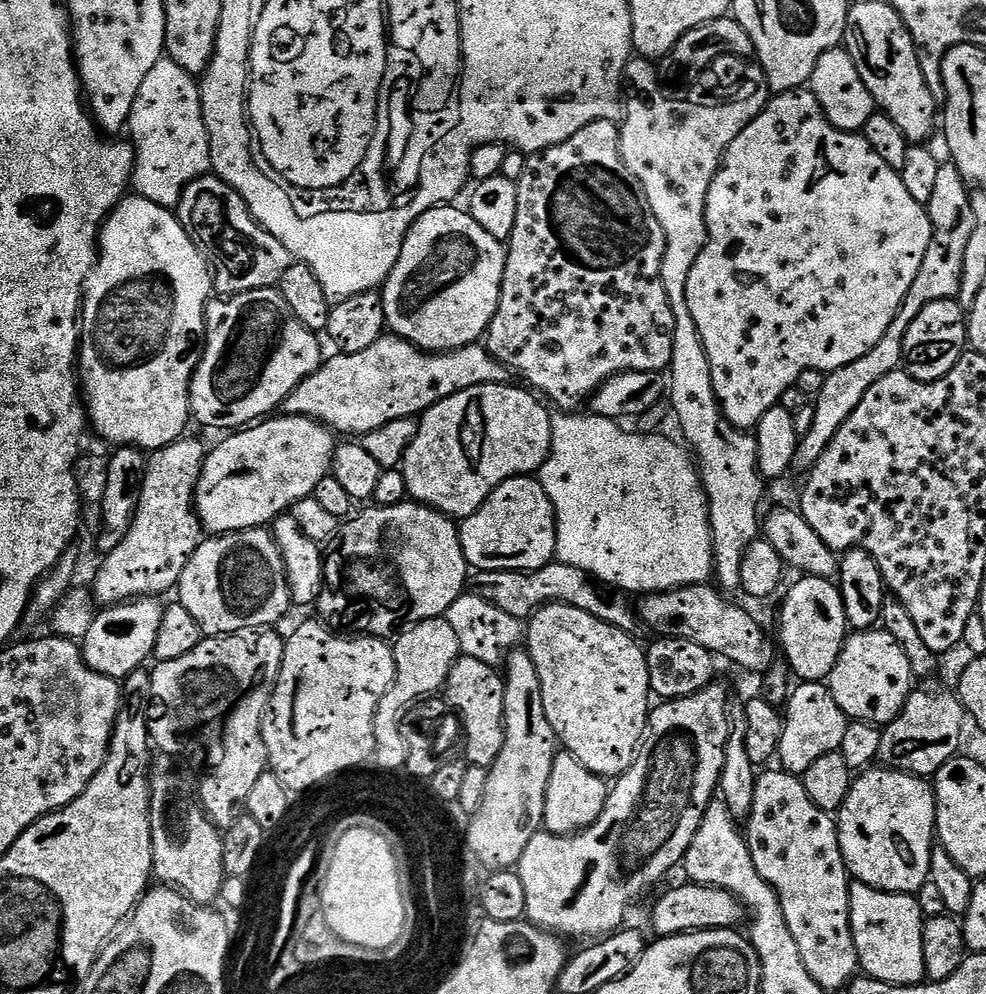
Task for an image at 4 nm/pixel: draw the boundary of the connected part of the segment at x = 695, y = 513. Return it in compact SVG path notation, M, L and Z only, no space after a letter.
M560 410L555 413L552 417L552 445L550 446L550 454L546 458L546 462L540 467L538 473L538 479L542 490L546 490L546 494L550 498L550 502L554 506L556 511L556 554L555 559L561 564L566 566L578 566L578 570L582 570L586 574L590 574L594 578L598 578L604 584L609 585L613 588L619 588L621 592L627 592L629 594L635 594L635 592L640 592L639 594L651 594L654 592L672 592L676 588L689 588L695 584L707 584L713 579L714 576L714 561L712 559L712 527L708 521L708 496L704 493L704 485L700 483L700 473L698 471L697 465L693 462L693 459L689 456L689 453L685 451L683 447L679 448L678 445L674 444L672 441L667 440L664 434L657 434L652 436L644 436L642 433L635 430L629 430L623 428L625 426L623 423L617 422L615 420L609 420L606 417L600 417L593 414L586 414L586 416L576 416L580 414L573 414L568 410Z

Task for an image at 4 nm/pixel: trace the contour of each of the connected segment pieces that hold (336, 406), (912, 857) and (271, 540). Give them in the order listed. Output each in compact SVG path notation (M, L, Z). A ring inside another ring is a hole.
M385 334L378 338L378 342L374 342L374 346L358 350L358 354L332 354L329 360L327 357L317 372L307 376L288 395L282 408L289 416L308 416L312 420L319 420L336 434L363 434L378 430L378 426L386 426L386 422L394 422L398 418L419 417L430 406L442 402L442 398L450 398L462 390L470 390L470 386L506 384L509 380L508 367L494 359L487 347L479 343L467 344L465 348L456 348L453 352L425 352L398 335Z
M869 767L853 779L850 794L837 812L836 821L843 861L857 883L884 892L913 895L929 881L930 858L936 842L936 794L927 779L895 768Z
M267 527L247 528L241 532L225 532L201 539L198 550L186 562L178 585L178 602L190 610L194 622L198 622L205 637L244 634L249 630L264 630L276 623L293 607L292 587L284 569L284 559L276 545L276 539Z

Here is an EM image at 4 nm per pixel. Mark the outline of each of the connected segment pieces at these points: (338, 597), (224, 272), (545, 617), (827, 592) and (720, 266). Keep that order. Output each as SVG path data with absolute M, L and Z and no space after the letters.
M405 502L403 504L395 504L394 506L368 506L365 512L357 511L341 527L334 543L331 545L332 553L329 551L324 557L324 585L320 591L320 597L316 599L314 605L315 611L318 610L319 619L327 624L329 628L340 634L363 634L365 636L374 636L377 638L392 638L404 631L406 628L412 627L413 624L420 624L424 620L439 620L445 615L448 607L454 601L466 592L464 583L469 583L470 569L464 551L462 550L462 542L460 541L460 530L457 521L451 516L445 516L443 512L437 508L428 508L424 504L415 502Z
M215 174L199 176L194 182L190 182L186 186L186 190L182 190L182 198L174 211L179 216L180 224L186 230L186 234L190 234L193 242L207 256L214 277L215 291L221 297L237 296L250 290L276 288L282 274L286 274L288 267L294 263L286 246L282 246L282 242L278 242L278 238L274 238L274 234L267 232L252 217L252 212L246 206L244 199L227 182Z
M558 603L539 608L526 624L526 642L528 640L526 651L530 654L530 658L538 670L538 678L542 682L542 706L546 706L546 718L550 718L550 726L554 726L557 741L563 745L570 755L578 758L578 762L582 762L582 766L586 766L586 770L605 778L619 778L623 776L626 770L630 770L630 766L636 761L636 754L643 741L644 734L648 731L648 713L650 711L648 696L650 697L652 692L650 674L648 673L648 657L645 649L639 648L632 639L633 637L629 633L594 618L594 614L586 614L586 610L578 610L574 606Z
M801 575L799 579L788 593L783 593L784 605L780 608L783 659L797 681L824 682L834 670L840 651L844 649L844 642L850 635L846 610L839 587L832 580L806 575Z
M811 90L773 95L765 104L764 111L748 123L746 130L742 130L734 142L730 142L724 161L714 174L714 182L710 182L704 213L708 223L708 241L694 262L694 270L690 270L690 278L686 278L686 302L710 362L716 403L733 426L745 430L755 429L762 414L783 401L780 399L787 394L788 387L791 389L807 368L827 374L874 350L904 305L906 294L910 294L910 286L914 286L914 278L918 278L918 270L922 270L922 258L926 258L926 250L932 244L932 223L927 207L914 202L910 190L906 190L906 182L902 182L900 174L882 162L863 134L843 132L828 121Z

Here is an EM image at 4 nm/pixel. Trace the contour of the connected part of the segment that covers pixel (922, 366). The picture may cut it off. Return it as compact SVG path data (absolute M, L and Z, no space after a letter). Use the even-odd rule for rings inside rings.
M939 300L930 302L920 311L918 318L910 322L910 330L906 330L904 335L904 358L902 361L903 371L910 373L916 380L930 382L950 374L958 362L958 358L963 356L968 348L968 322L966 312L956 300Z

